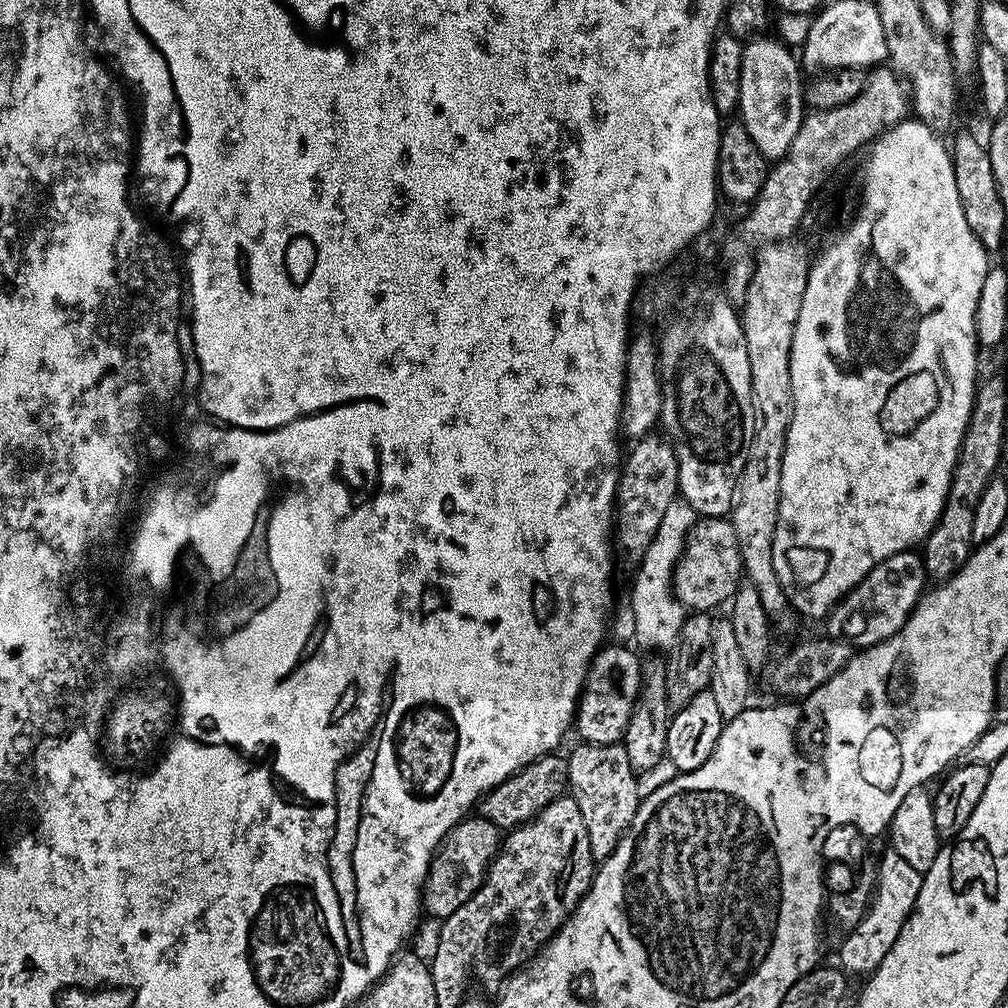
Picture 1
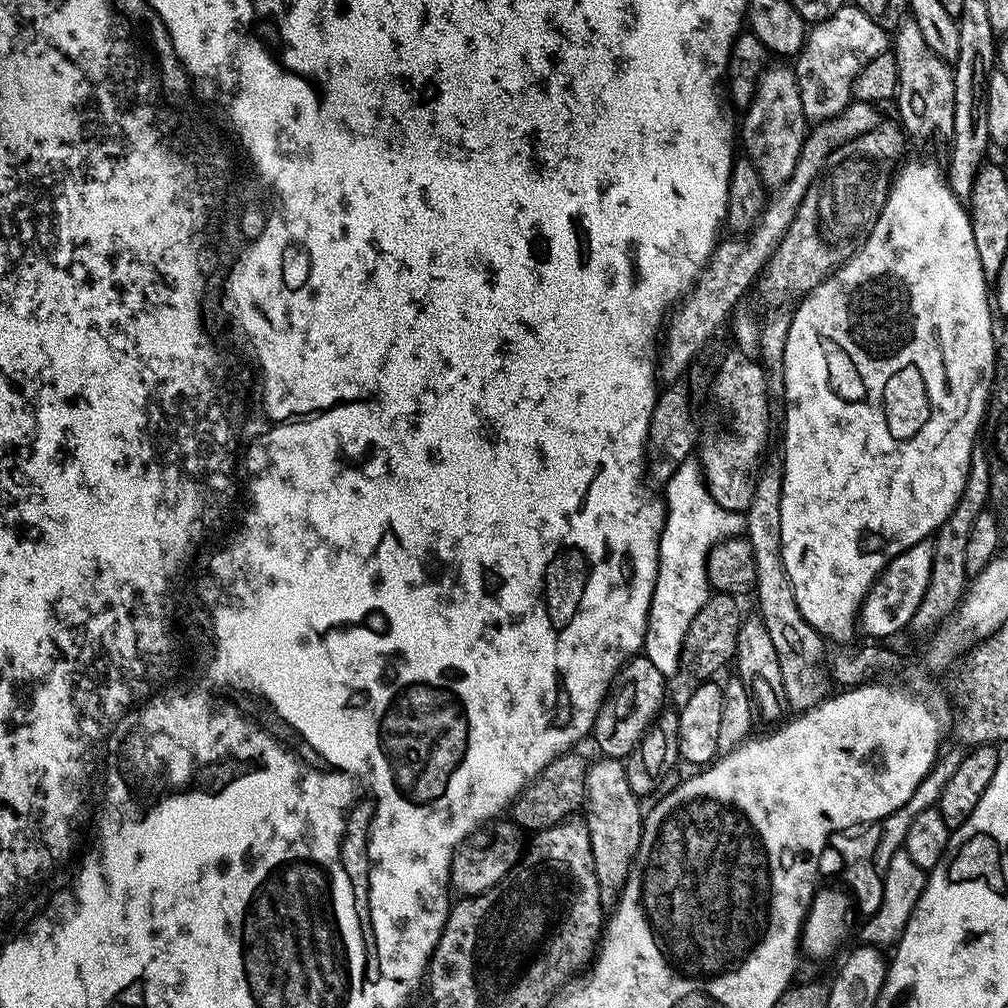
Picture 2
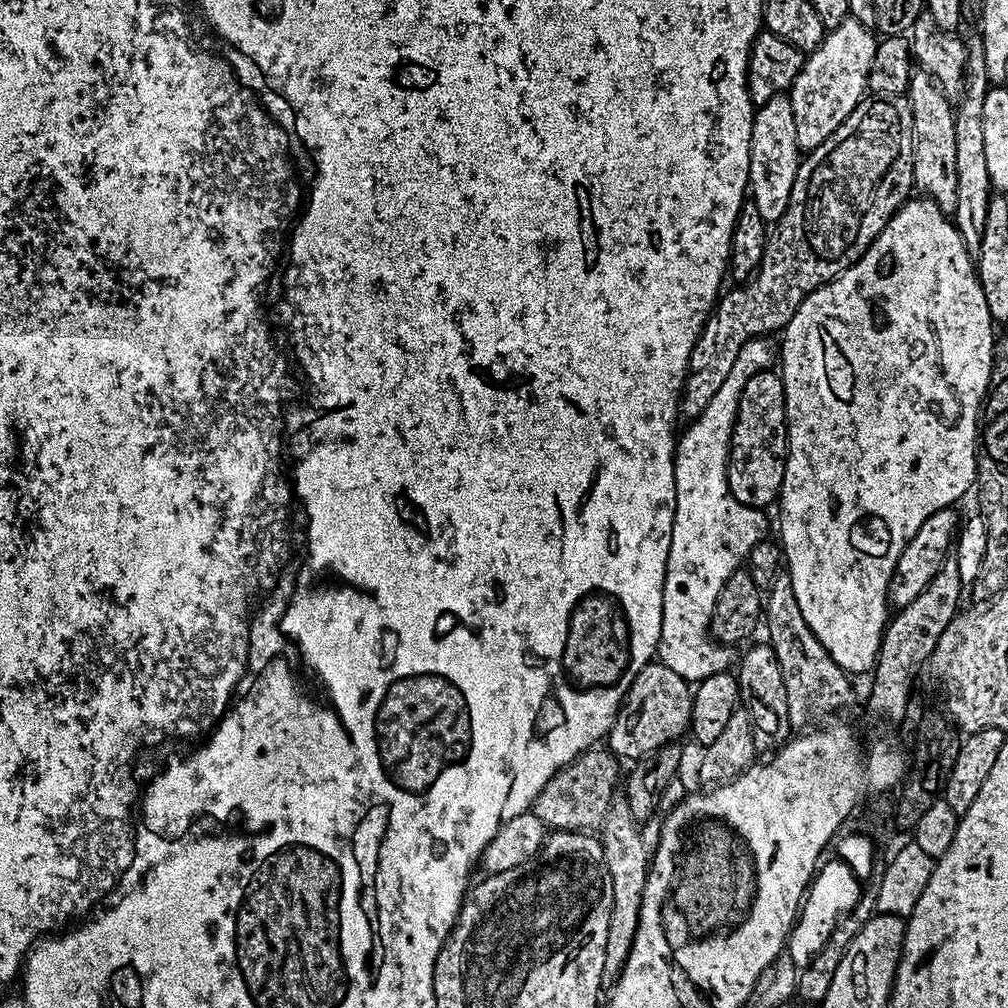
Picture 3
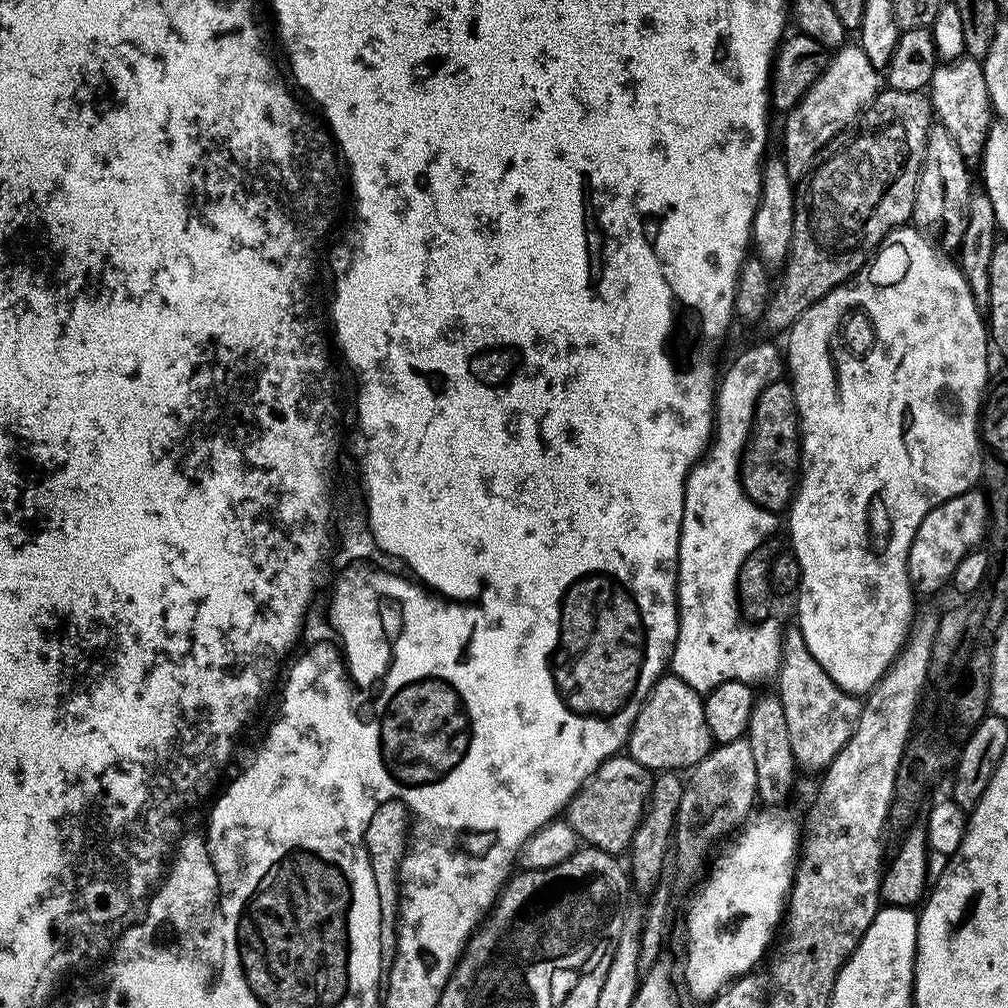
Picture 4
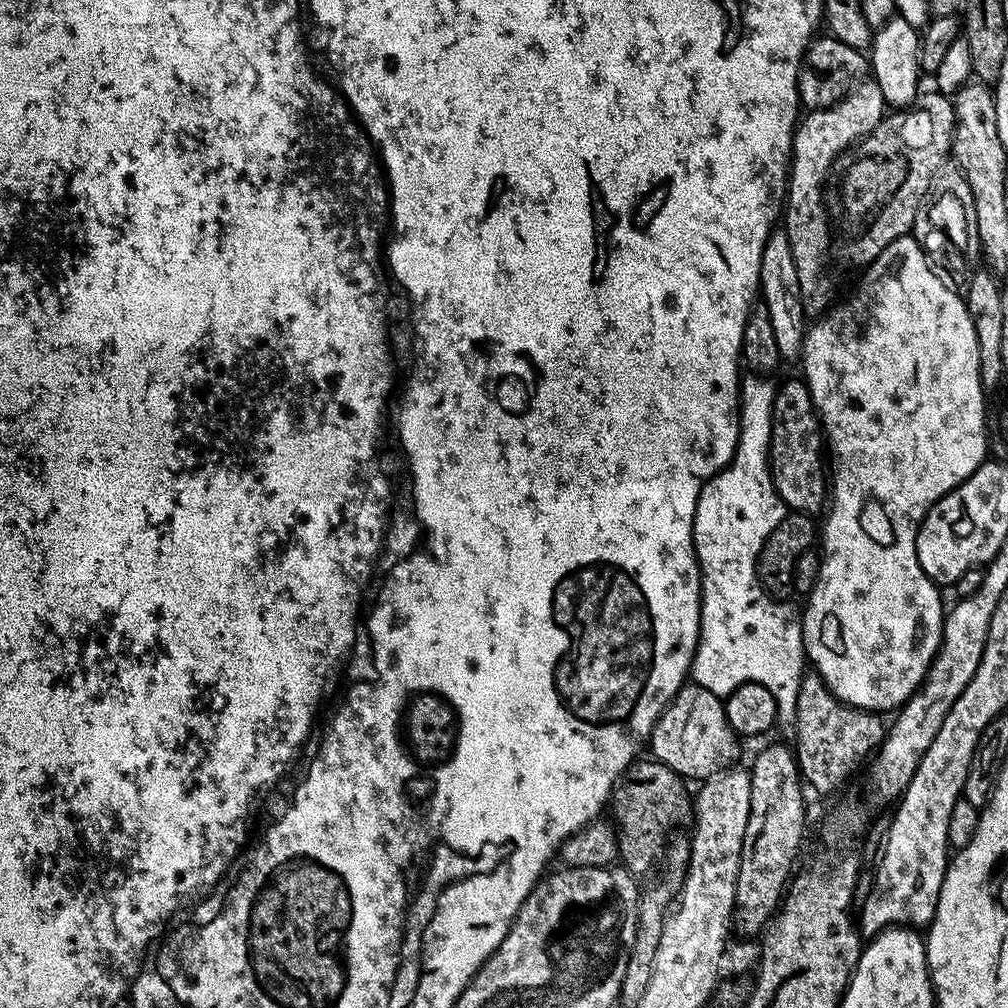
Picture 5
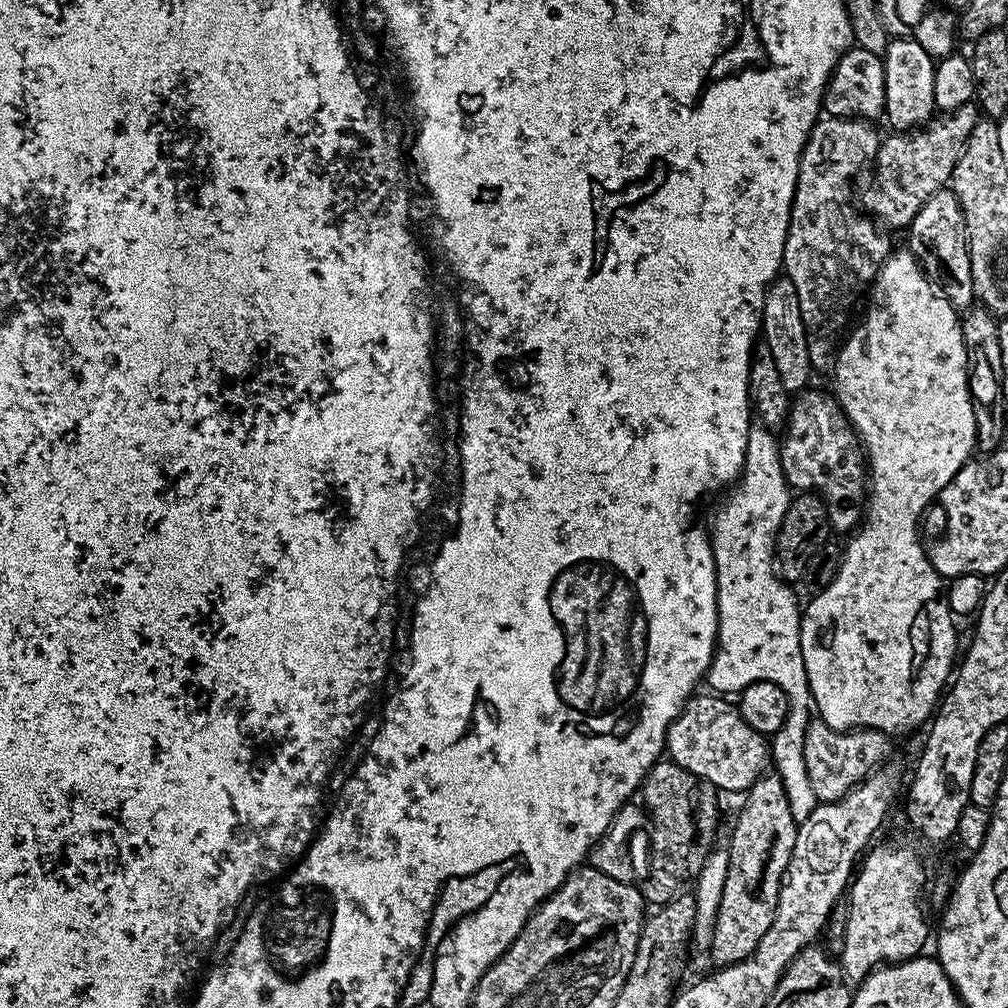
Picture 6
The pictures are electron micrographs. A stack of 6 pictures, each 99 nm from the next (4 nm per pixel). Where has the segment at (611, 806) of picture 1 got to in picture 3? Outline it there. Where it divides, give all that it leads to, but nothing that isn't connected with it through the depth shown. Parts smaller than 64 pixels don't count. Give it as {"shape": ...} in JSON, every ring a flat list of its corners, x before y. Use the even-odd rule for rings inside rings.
{"shape":[[624,802,613,803,612,810,605,817,602,825,604,861,612,875,614,886,614,906,610,910,610,930,604,963,604,979,608,982,615,981,624,969,624,963,628,960,639,928,642,894,650,867,650,848,649,845,648,848,644,845,644,836,640,833,640,828,641,825,633,818,627,803]]}

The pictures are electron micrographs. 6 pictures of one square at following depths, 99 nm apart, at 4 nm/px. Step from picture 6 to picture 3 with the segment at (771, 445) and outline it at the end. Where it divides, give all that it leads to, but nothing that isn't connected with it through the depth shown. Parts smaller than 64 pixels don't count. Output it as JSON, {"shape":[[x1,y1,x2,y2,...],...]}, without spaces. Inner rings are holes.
{"shape":[[759,336,750,339,739,348,738,358,734,360,733,369,726,374,726,379,702,414,696,416,686,433,677,439,676,454,673,457,675,480,675,518,674,529,671,530,670,554,666,562,666,578,662,594,662,634,658,649,659,663,670,666,674,674,683,680,699,682,719,672,727,672,733,667,733,649,717,642,711,631,714,606,718,602,718,594,730,578,730,574,738,571,741,562,747,559,754,545,767,537,767,513,763,509,748,507,738,502,731,494,728,486,728,456,732,442,733,426,736,424,741,392,748,380,758,373,771,371,779,361,779,341,772,336]]}

